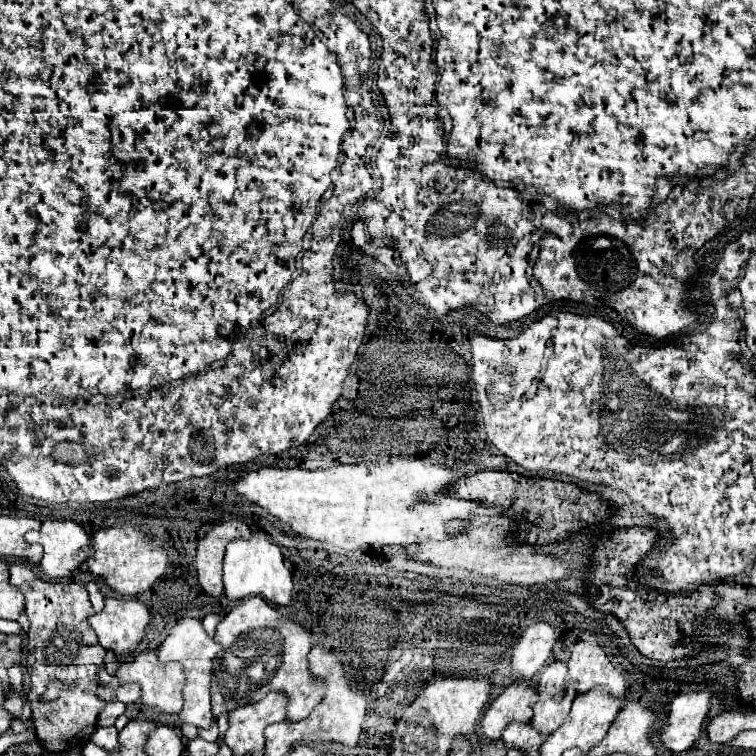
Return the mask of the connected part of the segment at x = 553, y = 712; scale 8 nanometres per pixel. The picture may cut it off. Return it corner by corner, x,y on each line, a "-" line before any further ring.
552,662
550,666
544,666
538,674
538,692
540,698
534,704
534,716
532,724
542,734
550,734
556,730
568,716
574,692
566,694
568,684
568,672
566,662

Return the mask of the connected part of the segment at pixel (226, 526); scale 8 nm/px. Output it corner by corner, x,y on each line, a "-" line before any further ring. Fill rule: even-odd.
228,520
212,526
202,540
198,540
196,570
202,590
210,596
222,594
222,558
226,544
240,536
250,536
252,530
244,520

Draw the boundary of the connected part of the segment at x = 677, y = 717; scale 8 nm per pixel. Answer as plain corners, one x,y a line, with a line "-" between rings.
708,690
680,694
670,702
668,722
662,728
662,742
672,752
684,752
698,742
708,716
712,694

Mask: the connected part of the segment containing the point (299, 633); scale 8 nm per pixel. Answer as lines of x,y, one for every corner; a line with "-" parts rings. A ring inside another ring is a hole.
258,596
246,598
222,618
220,628
216,628
214,640
224,646
220,658
214,660
212,670
210,692
214,716
256,702
270,690
284,690
290,696
288,718
306,718
321,702
322,692
326,688
322,688
322,680
314,680
314,676
310,676
310,666
306,658
312,648
310,634
298,620
284,614
282,608
268,604
-
252,662
264,664
264,672
260,678
250,678
246,674
246,666
-
252,680
258,684
254,690
248,688

